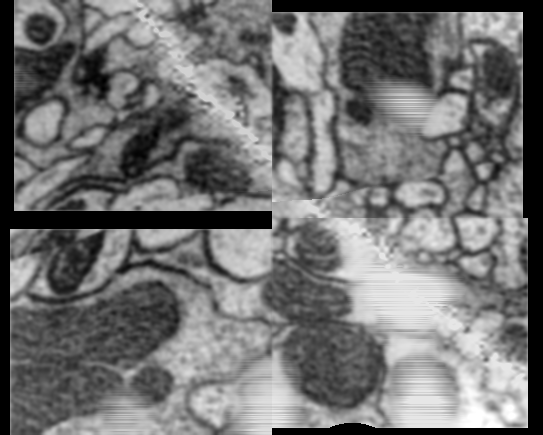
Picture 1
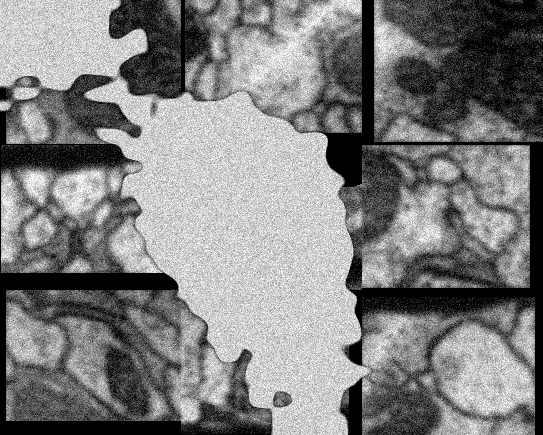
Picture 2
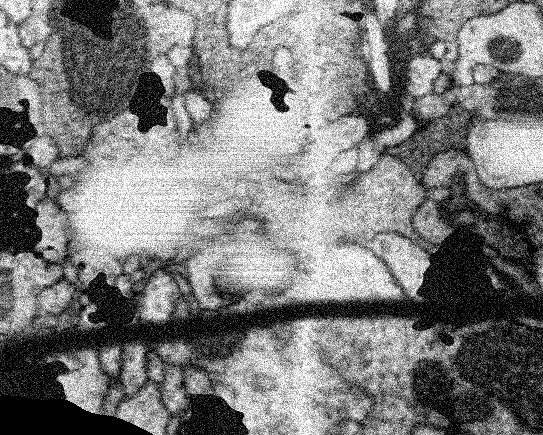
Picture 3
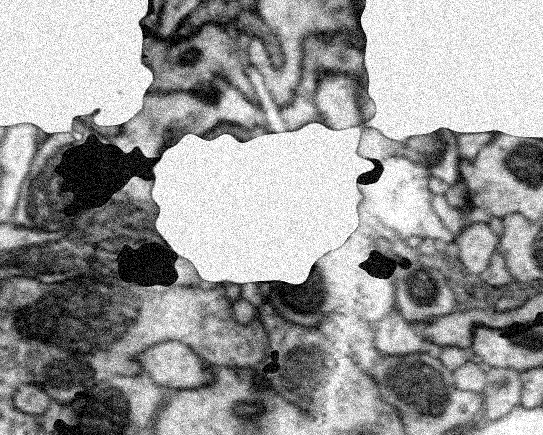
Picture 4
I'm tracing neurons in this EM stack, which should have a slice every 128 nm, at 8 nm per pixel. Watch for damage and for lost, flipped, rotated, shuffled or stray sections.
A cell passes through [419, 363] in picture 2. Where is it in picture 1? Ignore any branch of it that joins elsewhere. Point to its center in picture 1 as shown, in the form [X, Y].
[209, 174]

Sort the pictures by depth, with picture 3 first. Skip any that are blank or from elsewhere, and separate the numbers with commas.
3, 2, 1, 4

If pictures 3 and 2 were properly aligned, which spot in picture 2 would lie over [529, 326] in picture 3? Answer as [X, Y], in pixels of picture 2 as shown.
[516, 41]

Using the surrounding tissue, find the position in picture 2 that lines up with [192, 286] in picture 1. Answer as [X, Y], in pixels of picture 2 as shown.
[528, 414]

